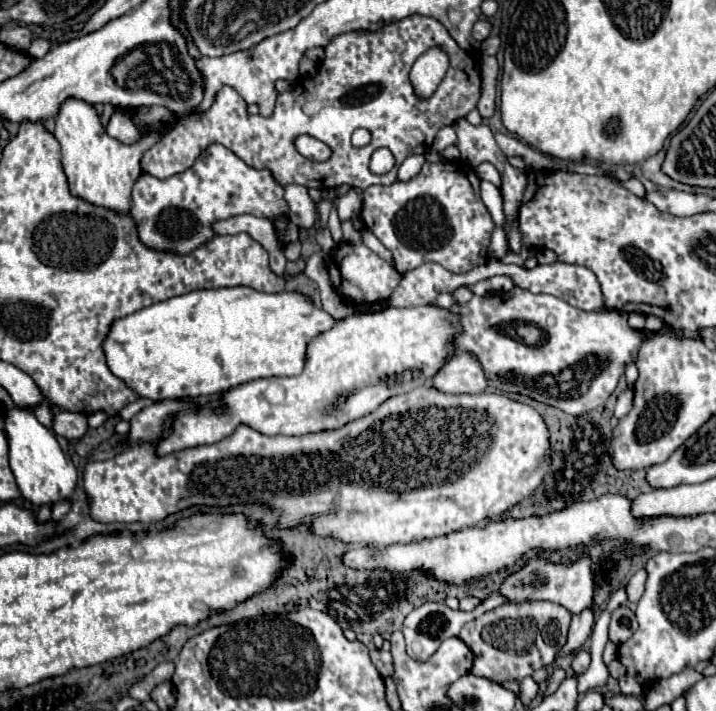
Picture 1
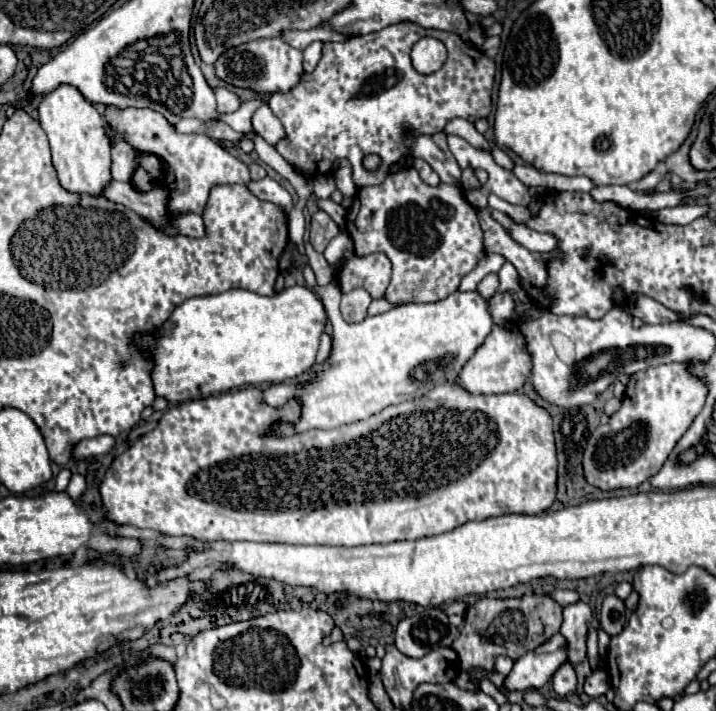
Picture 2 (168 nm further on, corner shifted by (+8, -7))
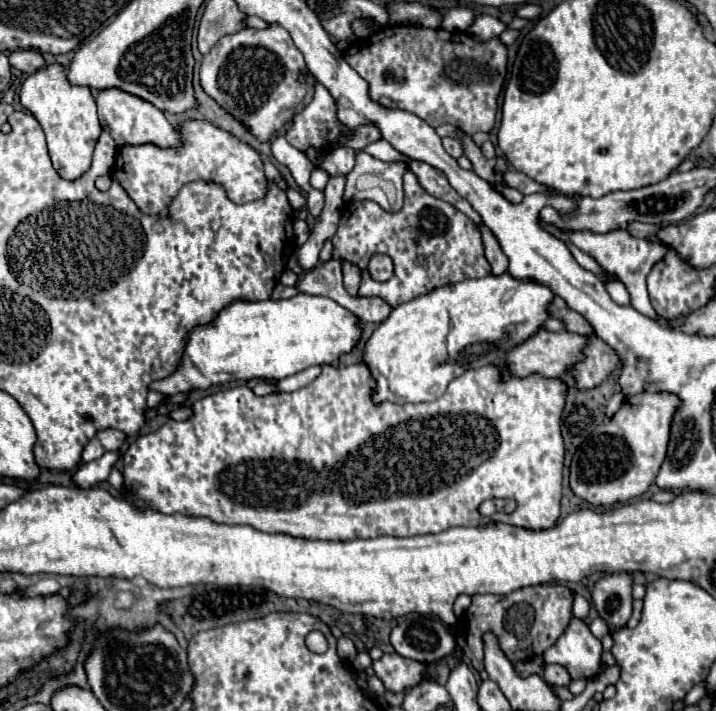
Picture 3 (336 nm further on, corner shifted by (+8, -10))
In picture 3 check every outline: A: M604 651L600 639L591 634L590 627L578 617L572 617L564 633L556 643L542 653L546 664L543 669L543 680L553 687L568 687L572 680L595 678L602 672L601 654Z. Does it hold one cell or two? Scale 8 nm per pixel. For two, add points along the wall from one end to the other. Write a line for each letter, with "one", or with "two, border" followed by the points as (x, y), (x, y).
A: two, border (546, 664), (560, 664), (572, 679)

